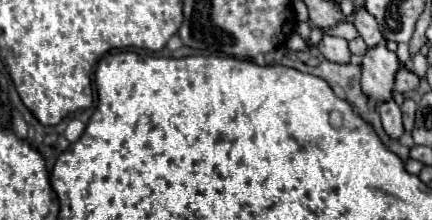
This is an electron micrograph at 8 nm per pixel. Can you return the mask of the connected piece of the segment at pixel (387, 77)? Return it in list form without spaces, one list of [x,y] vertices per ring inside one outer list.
[[[382,39],[374,49],[368,49],[362,57],[362,91],[378,103],[390,99],[394,73],[399,67],[396,53],[390,51],[386,47],[386,39]]]

